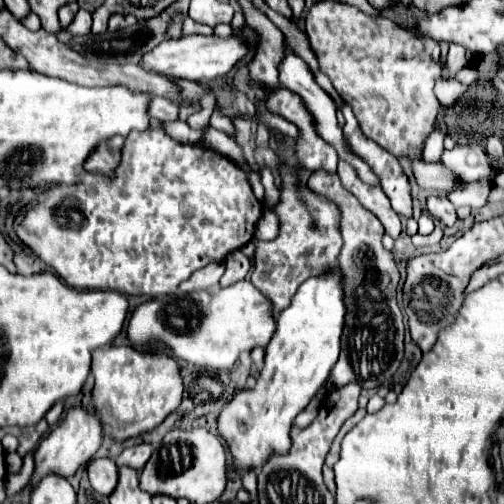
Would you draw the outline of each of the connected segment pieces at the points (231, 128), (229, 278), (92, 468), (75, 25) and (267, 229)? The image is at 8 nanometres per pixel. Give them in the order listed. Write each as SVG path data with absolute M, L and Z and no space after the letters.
M213 111L213 115L211 115L211 127L213 129L217 129L217 131L223 131L225 135L235 135L235 125L233 125L233 121L229 119L229 117L225 117L225 115L221 115L219 111Z
M233 251L233 255L229 255L225 259L225 273L223 273L223 287L229 287L241 279L247 277L249 271L249 259L241 253L241 251Z
M95 459L87 465L89 481L95 491L109 497L113 487L117 487L117 465L111 459Z
M79 9L75 19L69 23L67 31L71 35L87 35L91 31L91 13L85 11L85 9Z
M273 213L261 215L261 221L257 221L255 236L266 241L277 237L277 217Z

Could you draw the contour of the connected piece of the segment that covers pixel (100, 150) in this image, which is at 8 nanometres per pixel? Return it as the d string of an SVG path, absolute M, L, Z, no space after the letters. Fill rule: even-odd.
M113 137L109 139L109 143L101 143L101 147L97 147L97 151L93 151L93 155L85 161L85 169L87 171L99 171L99 173L111 173L121 157L121 137Z

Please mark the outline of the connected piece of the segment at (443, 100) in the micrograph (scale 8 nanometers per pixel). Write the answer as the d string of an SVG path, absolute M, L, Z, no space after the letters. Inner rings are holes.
M437 81L437 85L435 85L435 97L439 99L439 103L443 107L449 107L449 105L453 105L453 101L457 97L461 97L465 93L465 89L467 87L461 85L459 81Z

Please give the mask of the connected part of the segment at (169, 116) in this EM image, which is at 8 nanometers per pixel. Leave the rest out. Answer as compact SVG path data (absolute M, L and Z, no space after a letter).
M153 97L149 101L149 115L157 117L161 121L175 121L177 111L179 111L179 107L175 103L171 103L169 99L165 99L165 97Z

